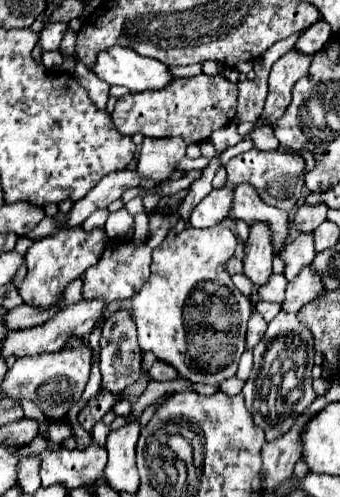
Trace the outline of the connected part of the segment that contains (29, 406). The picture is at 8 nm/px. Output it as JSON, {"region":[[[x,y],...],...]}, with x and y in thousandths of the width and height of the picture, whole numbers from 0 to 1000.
{"region":[[[59,805],[56,811],[71,825],[74,839],[106,845],[118,857],[118,875],[126,881],[135,881],[144,853],[132,833],[118,825],[118,821],[112,821],[106,811],[88,805]]]}

